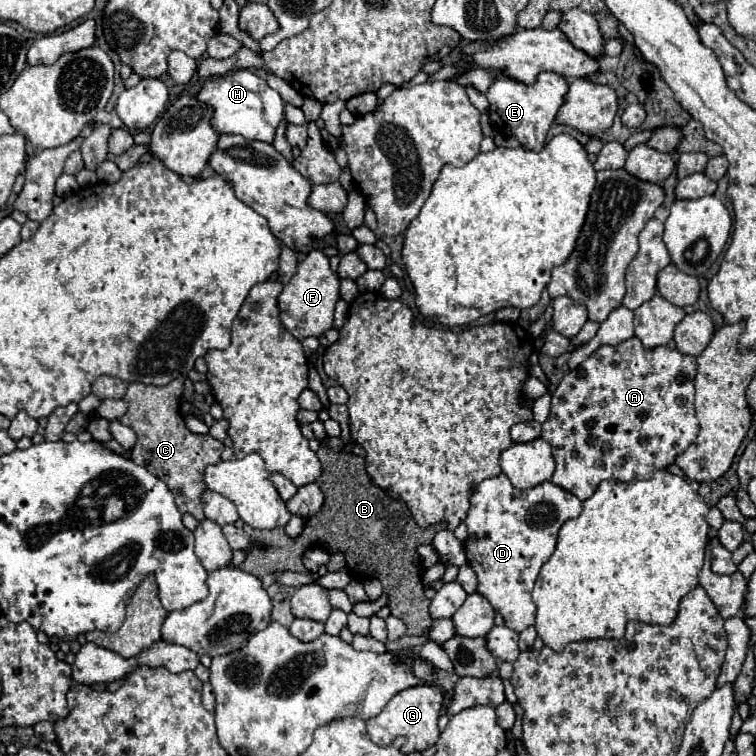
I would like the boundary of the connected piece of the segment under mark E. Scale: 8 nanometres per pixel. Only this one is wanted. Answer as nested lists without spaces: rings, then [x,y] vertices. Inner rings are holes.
[[[541,72],[537,76],[535,84],[531,84],[531,86],[525,86],[511,78],[499,76],[493,80],[489,90],[485,92],[485,96],[489,100],[487,112],[489,112],[491,122],[497,132],[519,140],[529,150],[541,150],[545,144],[547,130],[553,126],[555,114],[557,114],[559,106],[563,104],[565,92],[567,92],[567,82],[563,76],[559,76],[555,72]]]

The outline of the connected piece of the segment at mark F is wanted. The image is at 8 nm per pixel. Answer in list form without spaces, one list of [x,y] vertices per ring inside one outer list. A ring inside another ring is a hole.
[[[311,250],[303,262],[299,262],[297,272],[285,284],[283,292],[279,294],[279,310],[281,310],[281,324],[297,338],[319,338],[325,330],[333,326],[333,310],[335,302],[339,300],[339,276],[331,272],[329,258],[321,250]]]

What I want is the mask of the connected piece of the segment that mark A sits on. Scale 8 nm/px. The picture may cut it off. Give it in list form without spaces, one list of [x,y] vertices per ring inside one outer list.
[[[629,338],[619,346],[601,346],[583,364],[571,370],[555,388],[551,414],[543,422],[543,434],[551,448],[557,468],[551,482],[573,492],[579,500],[587,500],[601,480],[633,482],[647,480],[653,472],[667,468],[675,456],[685,452],[699,434],[699,422],[693,406],[693,380],[697,362],[693,356],[681,354],[667,346],[643,348],[639,338]]]

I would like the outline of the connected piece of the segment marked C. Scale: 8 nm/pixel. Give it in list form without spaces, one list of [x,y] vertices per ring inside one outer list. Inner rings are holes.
[[[175,378],[167,386],[147,386],[141,382],[131,382],[123,400],[127,402],[127,414],[121,418],[125,426],[137,432],[137,442],[131,448],[131,460],[139,466],[145,466],[163,480],[175,496],[177,508],[181,514],[189,512],[197,520],[205,520],[201,494],[205,492],[203,472],[209,464],[217,464],[221,460],[223,442],[215,440],[209,434],[193,434],[181,416],[179,398],[183,394],[183,378]]]

